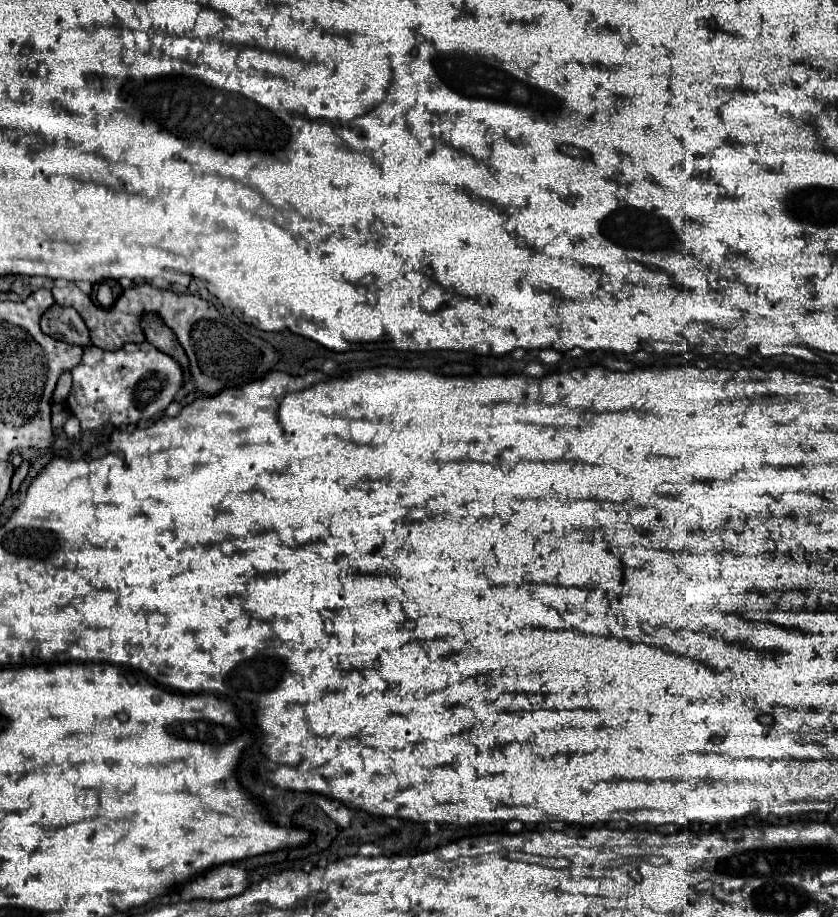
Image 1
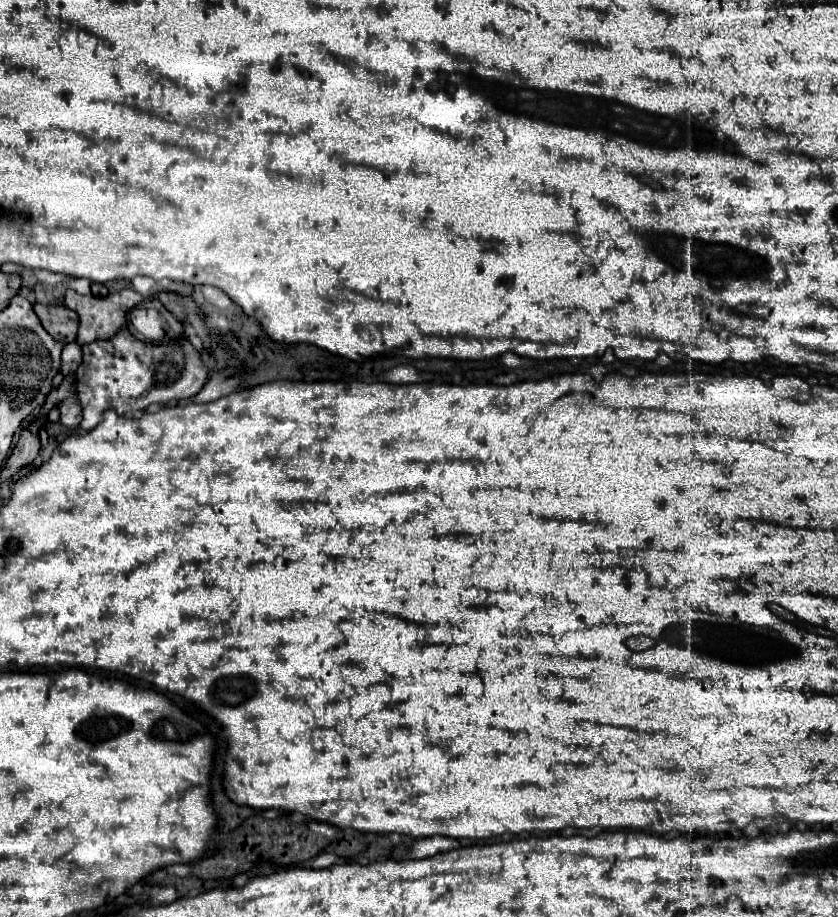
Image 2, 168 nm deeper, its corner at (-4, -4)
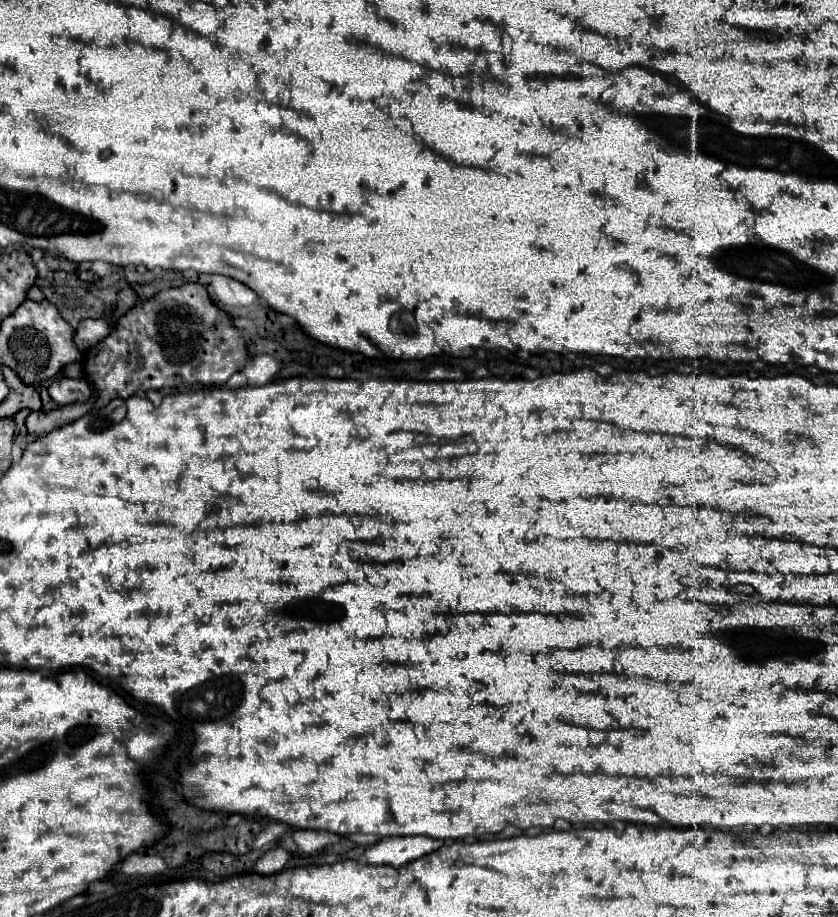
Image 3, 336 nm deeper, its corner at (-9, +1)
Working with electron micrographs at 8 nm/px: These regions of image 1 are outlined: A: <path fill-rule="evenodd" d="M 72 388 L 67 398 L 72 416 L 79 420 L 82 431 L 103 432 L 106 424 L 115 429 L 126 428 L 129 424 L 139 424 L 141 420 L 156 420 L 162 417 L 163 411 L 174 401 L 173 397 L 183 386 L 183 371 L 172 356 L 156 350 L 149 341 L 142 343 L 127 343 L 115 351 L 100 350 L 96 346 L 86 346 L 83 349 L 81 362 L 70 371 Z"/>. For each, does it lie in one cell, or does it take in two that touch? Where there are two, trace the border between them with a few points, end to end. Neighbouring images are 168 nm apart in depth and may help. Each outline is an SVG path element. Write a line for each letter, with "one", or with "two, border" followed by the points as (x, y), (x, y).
A: one

